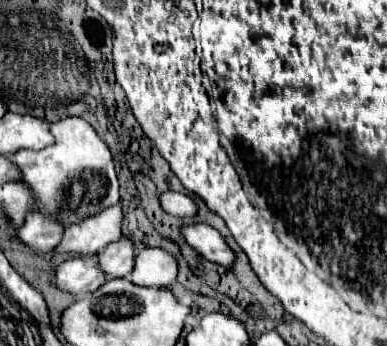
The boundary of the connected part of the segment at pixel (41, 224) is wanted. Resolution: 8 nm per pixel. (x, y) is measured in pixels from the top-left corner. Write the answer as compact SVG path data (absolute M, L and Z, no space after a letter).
M26 214L24 224L16 230L16 238L34 252L50 252L62 238L64 226L44 214Z

